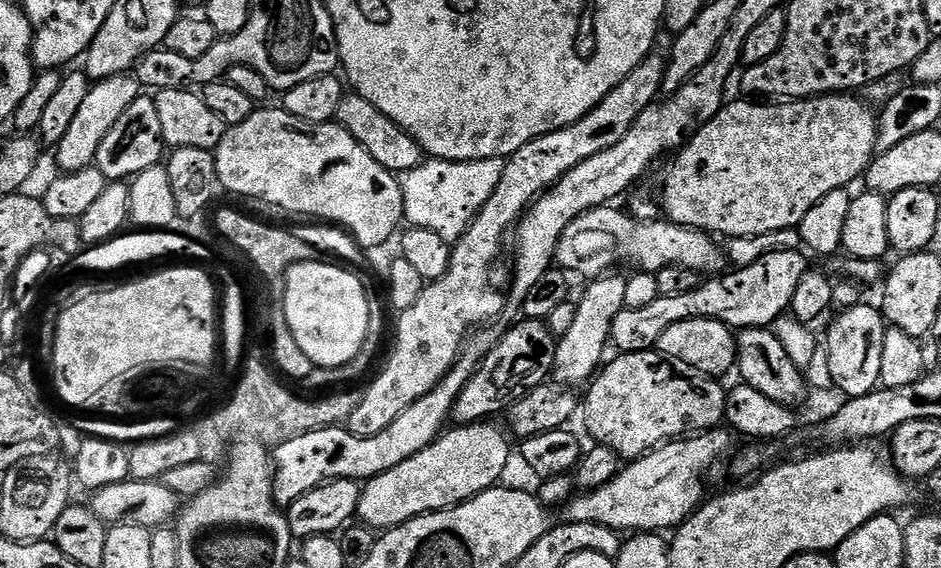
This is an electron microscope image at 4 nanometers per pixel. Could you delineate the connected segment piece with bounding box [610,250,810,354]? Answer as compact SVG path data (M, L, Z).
M800 250L768 252L750 266L705 279L698 290L690 290L690 294L680 294L675 298L660 296L650 302L650 306L624 308L612 323L611 347L617 348L615 351L620 354L653 351L658 338L662 338L662 334L666 334L674 322L687 320L717 320L733 330L771 329L791 309L794 290L798 290L802 278L810 271L807 258Z

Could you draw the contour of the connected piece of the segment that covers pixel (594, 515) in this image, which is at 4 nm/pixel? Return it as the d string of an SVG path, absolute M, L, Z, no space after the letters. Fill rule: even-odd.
M719 427L691 438L670 440L621 467L620 473L606 486L573 495L563 505L563 523L601 524L621 534L660 534L665 531L663 528L675 530L700 507L705 499L704 479L731 450L732 439L731 431Z

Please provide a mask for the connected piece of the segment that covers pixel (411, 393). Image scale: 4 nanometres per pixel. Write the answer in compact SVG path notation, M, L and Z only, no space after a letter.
M650 54L647 56L647 58L644 59L644 61L641 62L621 84L614 86L614 90L610 90L610 94L601 104L594 106L594 110L590 110L590 114L578 118L578 122L574 122L570 126L559 128L550 134L542 134L538 138L526 142L526 146L522 146L522 150L518 150L513 156L505 159L505 170L502 171L502 178L499 179L498 186L494 188L494 192L491 194L489 201L482 206L481 212L474 218L469 228L465 230L464 236L454 244L452 257L450 258L450 266L446 270L446 274L444 274L442 278L425 283L422 294L418 294L418 302L414 302L414 306L410 306L410 310L399 313L398 319L400 319L400 321L396 324L396 345L393 346L392 353L389 354L388 361L384 364L384 369L377 374L376 381L374 381L368 389L363 389L360 401L358 402L358 410L354 410L354 414L350 414L350 418L346 425L350 434L354 434L358 438L374 438L378 434L382 434L382 430L386 430L386 426L390 426L390 422L394 422L394 418L398 418L398 414L403 414L405 410L410 410L410 406L414 406L414 402L418 402L418 398L430 394L430 390L434 390L439 386L444 375L446 375L447 372L456 365L456 361L460 359L462 349L465 347L465 345L463 346L464 339L467 338L468 331L470 331L471 328L478 327L479 324L486 323L487 320L494 319L500 311L505 311L506 296L503 291L500 293L500 272L496 269L496 263L499 262L500 255L504 252L504 243L506 243L507 240L509 243L510 233L515 229L516 225L520 223L520 219L524 216L524 213L527 212L528 209L548 191L548 189L553 188L553 186L555 186L570 170L574 170L574 166L586 162L586 158L594 158L594 154L602 154L602 150L610 150L614 146L614 142L622 142L622 138L626 138L626 134L632 129L634 122L638 122L638 114L642 114L642 110L646 110L651 104L657 103L658 97L661 95L664 87L664 65L666 60L663 55L656 55L657 54Z

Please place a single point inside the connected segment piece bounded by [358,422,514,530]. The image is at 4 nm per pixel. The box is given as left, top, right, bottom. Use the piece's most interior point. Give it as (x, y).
(465, 461)

